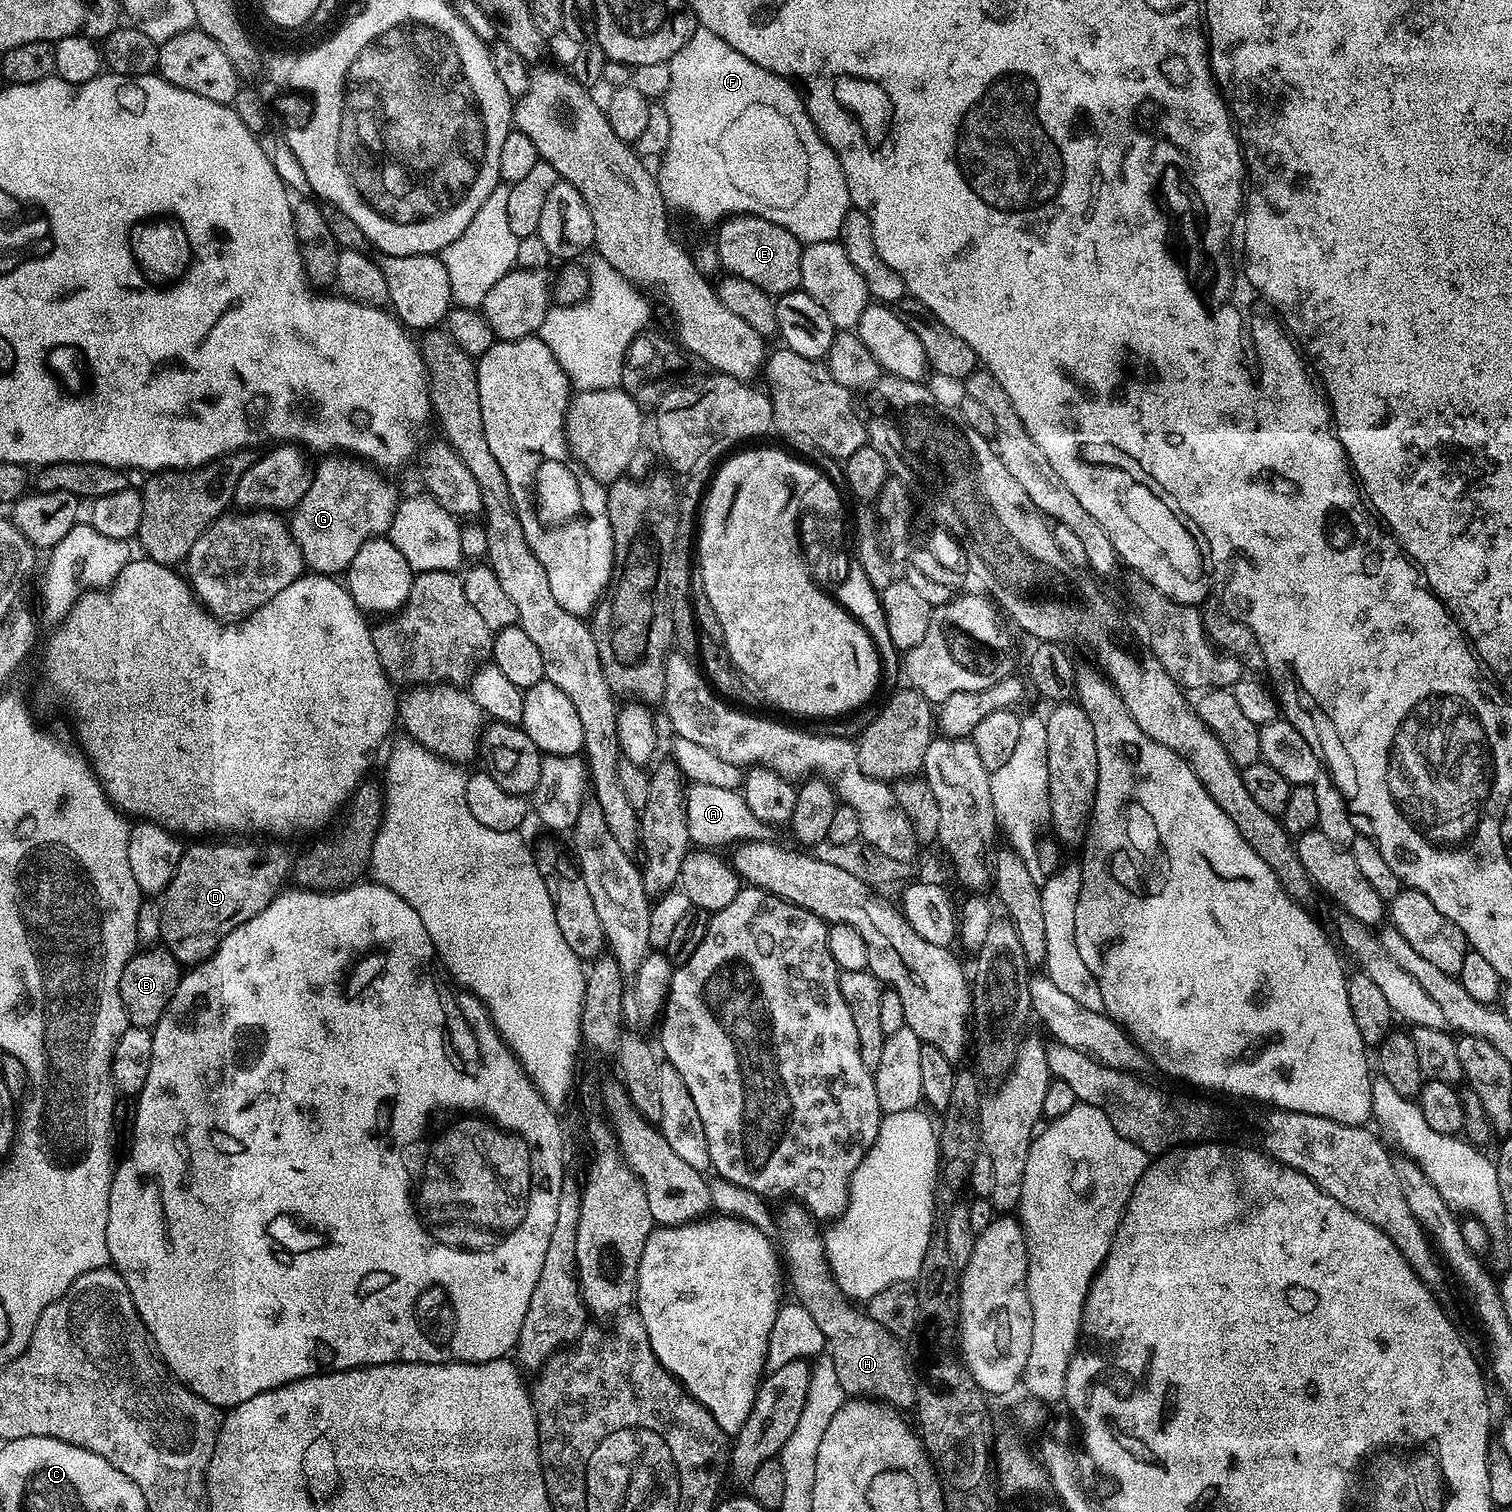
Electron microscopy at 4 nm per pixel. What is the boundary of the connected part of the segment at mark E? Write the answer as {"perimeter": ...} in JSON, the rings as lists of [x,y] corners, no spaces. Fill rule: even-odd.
{"perimeter":[[[733,216],[725,219],[717,228],[720,229],[716,232],[714,247],[720,267],[727,275],[754,282],[754,286],[766,290],[773,298],[800,288],[804,248],[800,240],[790,234],[790,230],[757,216]]]}

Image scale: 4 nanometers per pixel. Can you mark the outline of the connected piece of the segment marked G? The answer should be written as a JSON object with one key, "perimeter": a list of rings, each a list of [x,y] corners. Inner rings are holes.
{"perimeter":[[[328,454],[323,457],[324,460],[314,468],[314,475],[310,482],[310,490],[306,490],[306,494],[301,498],[299,504],[294,509],[296,517],[290,520],[293,538],[300,544],[301,552],[304,555],[305,565],[313,573],[316,574],[340,574],[348,569],[350,562],[354,562],[354,554],[358,554],[358,550],[362,550],[365,542],[372,539],[373,536],[384,536],[392,524],[392,519],[395,516],[398,505],[398,497],[396,498],[396,488],[383,476],[379,467],[373,466],[371,463],[365,462],[363,459],[357,458],[352,454]]]}

